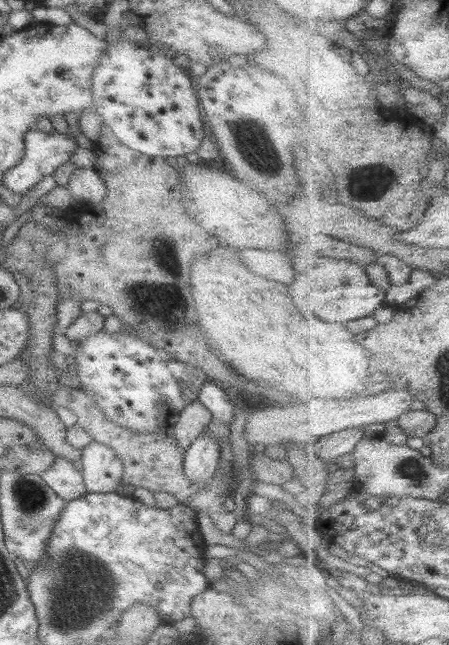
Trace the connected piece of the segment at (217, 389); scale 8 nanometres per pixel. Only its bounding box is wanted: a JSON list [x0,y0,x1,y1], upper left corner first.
[197,380,235,424]

